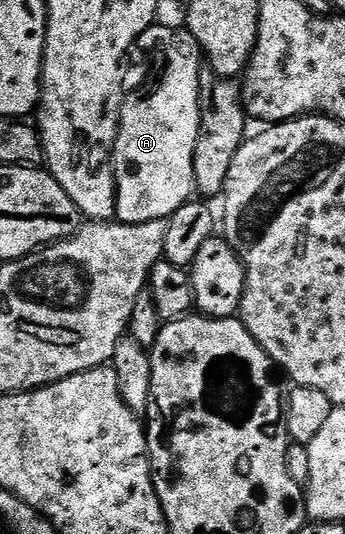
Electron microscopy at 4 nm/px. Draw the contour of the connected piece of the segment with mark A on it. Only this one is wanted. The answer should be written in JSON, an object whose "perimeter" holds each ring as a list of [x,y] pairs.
{"perimeter":[[[154,24],[142,39],[143,45],[156,46],[156,63],[152,66],[152,79],[144,82],[132,95],[125,97],[120,104],[120,127],[116,133],[116,147],[112,149],[112,172],[116,175],[116,218],[119,221],[137,226],[150,220],[167,220],[178,208],[182,208],[193,197],[196,181],[194,180],[194,144],[198,144],[198,128],[200,127],[200,71],[202,55],[198,40],[186,28],[180,30],[176,26],[160,26]]]}

